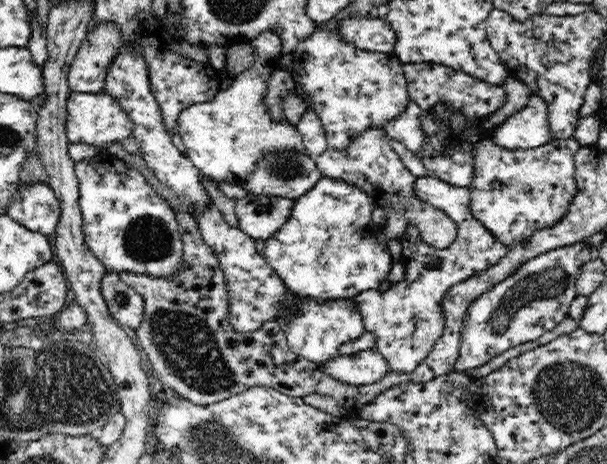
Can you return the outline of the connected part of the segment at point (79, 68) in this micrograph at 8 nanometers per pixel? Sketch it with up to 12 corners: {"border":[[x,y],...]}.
{"border":[[115,21],[92,25],[68,71],[72,92],[104,92],[123,51]]}

